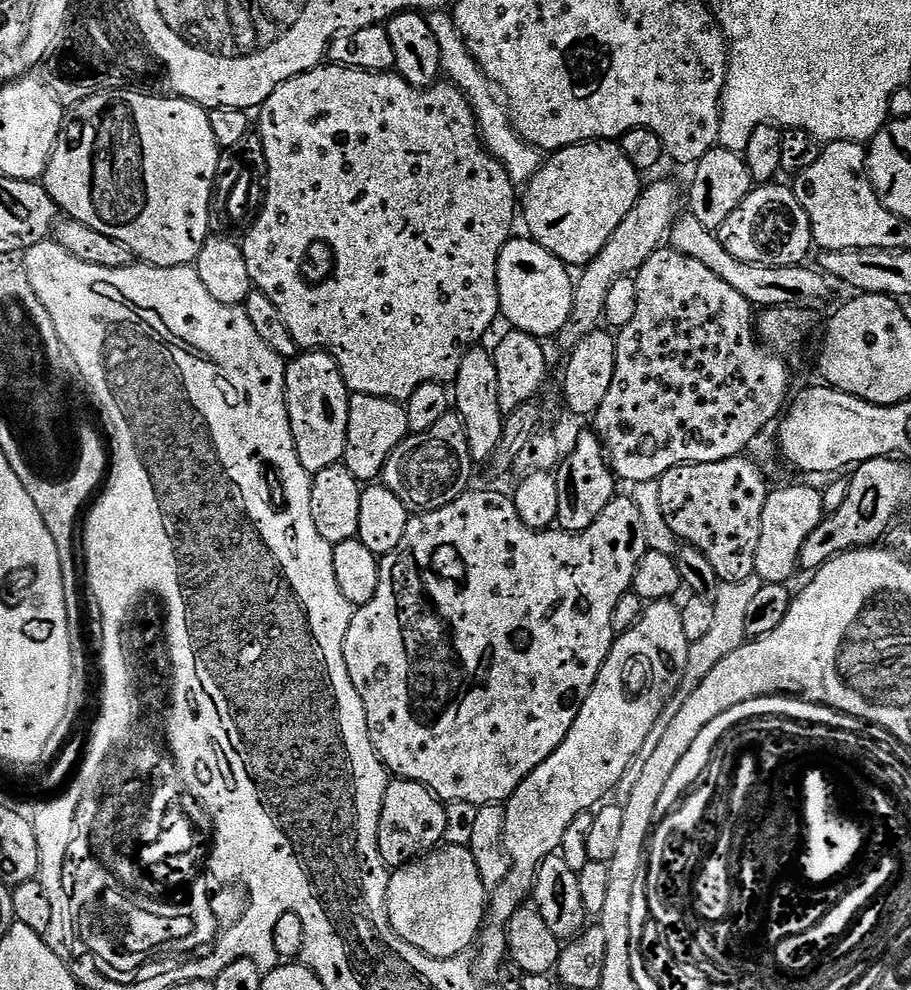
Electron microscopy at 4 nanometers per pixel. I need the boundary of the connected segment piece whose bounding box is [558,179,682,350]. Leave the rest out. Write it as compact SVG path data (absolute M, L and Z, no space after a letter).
M667 179L656 183L649 183L641 191L640 200L632 207L630 214L614 230L610 242L593 260L583 269L584 272L575 281L574 306L566 326L562 326L558 337L558 343L564 350L571 350L586 338L586 334L597 331L601 327L604 318L604 307L606 306L606 294L610 294L610 286L620 276L632 276L639 272L640 267L659 248L665 247L666 241L672 235L672 225L676 223L681 215L682 192L672 185L673 181Z

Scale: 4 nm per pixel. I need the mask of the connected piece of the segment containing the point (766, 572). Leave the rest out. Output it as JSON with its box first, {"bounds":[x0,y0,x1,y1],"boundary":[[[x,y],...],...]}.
{"bounds":[756,484,826,584],"boundary":[[[792,484],[789,488],[773,487],[762,509],[762,538],[758,538],[756,575],[766,584],[788,584],[800,568],[802,546],[806,538],[822,523],[826,515],[824,496],[808,484]]]}

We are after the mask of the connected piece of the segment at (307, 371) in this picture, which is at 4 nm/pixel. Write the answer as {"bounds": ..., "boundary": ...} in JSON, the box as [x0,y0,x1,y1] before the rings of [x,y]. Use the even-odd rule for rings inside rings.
{"bounds":[284,350,349,474],"boundary":[[[304,350],[284,370],[288,417],[302,466],[313,474],[341,463],[346,450],[349,390],[336,360],[323,350]]]}

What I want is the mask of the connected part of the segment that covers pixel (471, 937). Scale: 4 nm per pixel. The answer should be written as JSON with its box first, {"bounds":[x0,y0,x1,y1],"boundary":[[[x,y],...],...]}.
{"bounds":[388,844,489,960],"boundary":[[[444,844],[418,860],[403,864],[388,877],[388,913],[394,930],[403,940],[410,942],[410,946],[422,950],[422,954],[434,960],[465,955],[469,951],[468,947],[477,943],[486,924],[486,905],[489,900],[489,889],[482,882],[482,874],[478,872],[478,862],[474,860],[471,847]]]}

